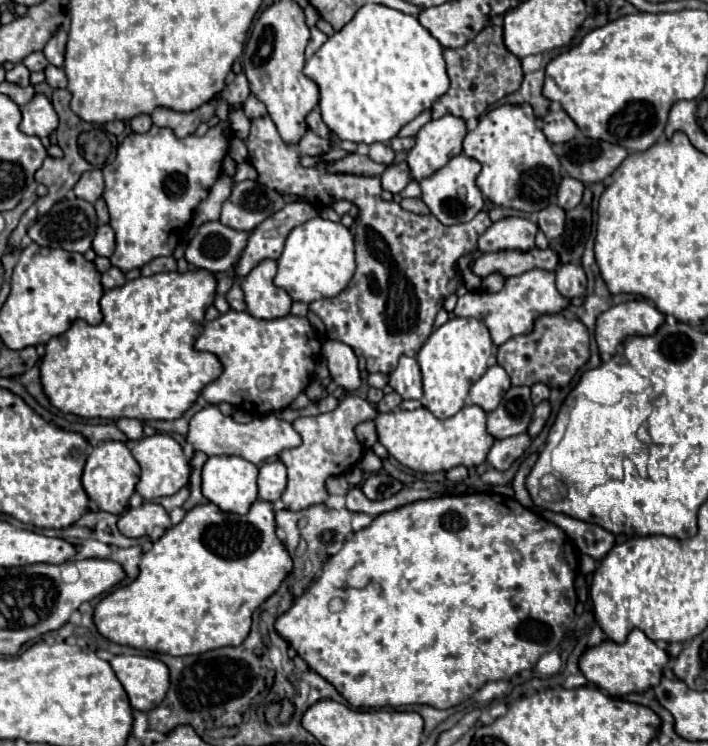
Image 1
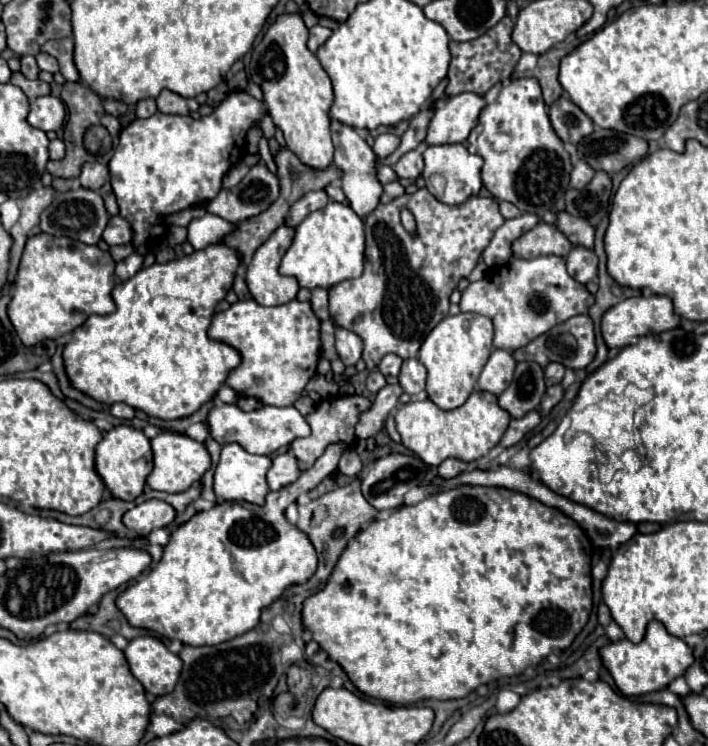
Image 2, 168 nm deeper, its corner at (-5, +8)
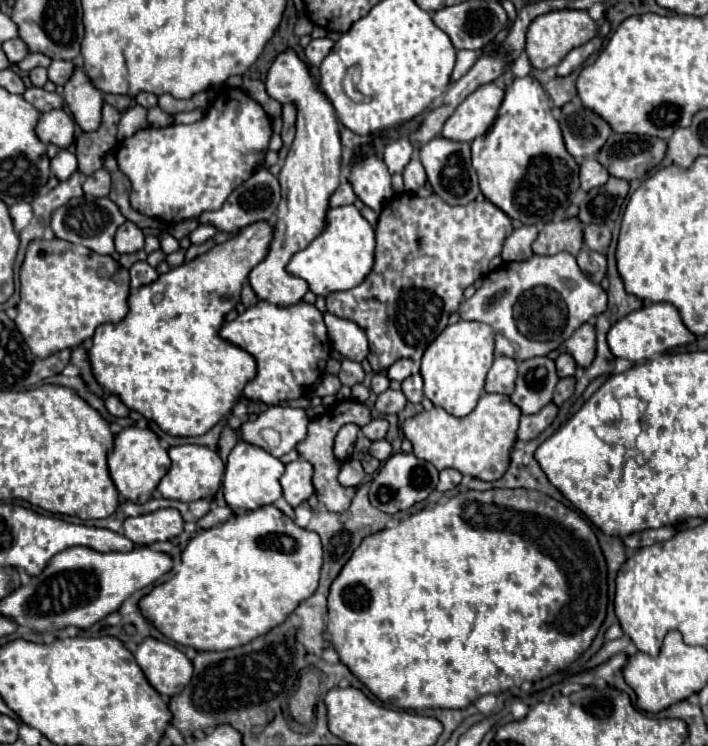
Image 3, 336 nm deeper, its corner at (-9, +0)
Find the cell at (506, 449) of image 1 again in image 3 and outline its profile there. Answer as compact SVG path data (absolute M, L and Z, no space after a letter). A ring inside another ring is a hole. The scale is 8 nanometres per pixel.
M551 401L539 413L523 415L521 417L521 425L519 425L519 439L521 441L535 439L547 425L551 425L551 421L557 417L557 411L559 411L559 407Z

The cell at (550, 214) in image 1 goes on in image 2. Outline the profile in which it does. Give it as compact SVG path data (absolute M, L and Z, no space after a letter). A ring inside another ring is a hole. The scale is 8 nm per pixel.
M555 211L557 215L557 229L561 229L561 233L565 233L565 237L569 237L569 241L577 247L593 247L593 235L595 235L595 229L581 217L573 217L565 211Z

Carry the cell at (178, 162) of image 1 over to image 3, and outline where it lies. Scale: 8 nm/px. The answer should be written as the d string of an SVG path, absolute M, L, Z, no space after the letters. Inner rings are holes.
M225 89L209 107L207 115L191 125L169 127L145 127L133 137L125 139L117 149L119 169L131 181L131 205L147 217L155 217L167 225L175 225L185 219L197 219L205 211L219 209L229 193L249 179L265 161L271 139L271 119L263 107L251 99L243 89Z

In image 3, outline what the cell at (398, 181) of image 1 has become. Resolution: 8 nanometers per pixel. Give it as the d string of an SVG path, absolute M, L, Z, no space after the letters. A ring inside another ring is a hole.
M417 155L405 167L403 179L405 179L405 191L411 191L411 193L415 193L419 187L425 185L427 175L425 175L425 169L423 169L423 165L421 165L421 161L419 161Z

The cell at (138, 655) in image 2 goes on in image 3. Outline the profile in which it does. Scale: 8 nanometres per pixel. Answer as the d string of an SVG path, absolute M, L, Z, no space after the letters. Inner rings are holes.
M147 637L135 651L147 681L165 697L177 695L193 677L193 663L175 645Z

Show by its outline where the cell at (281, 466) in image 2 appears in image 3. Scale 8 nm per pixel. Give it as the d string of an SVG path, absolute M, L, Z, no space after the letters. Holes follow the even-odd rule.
M297 459L289 465L285 465L285 473L281 477L283 497L291 507L297 507L299 503L307 501L313 493L313 465L305 459Z

